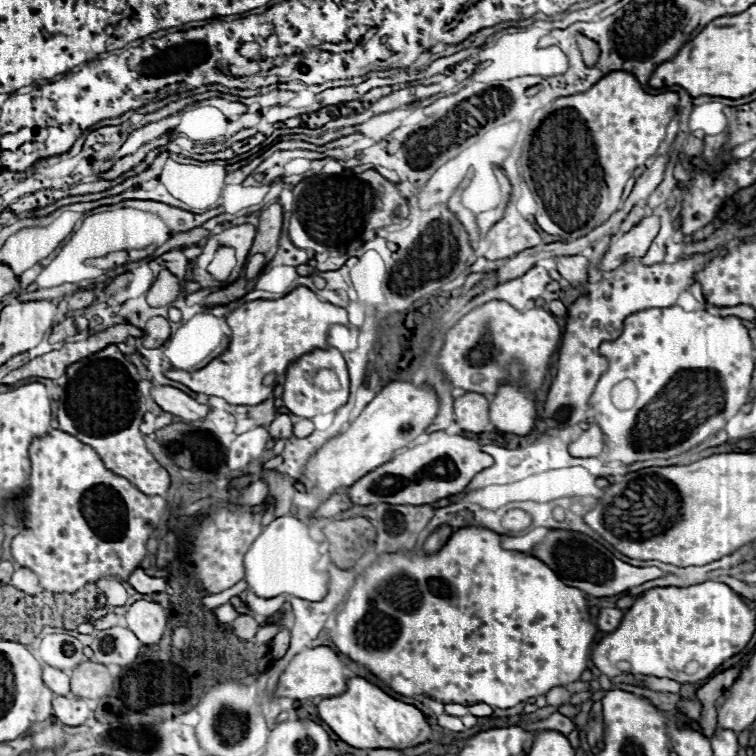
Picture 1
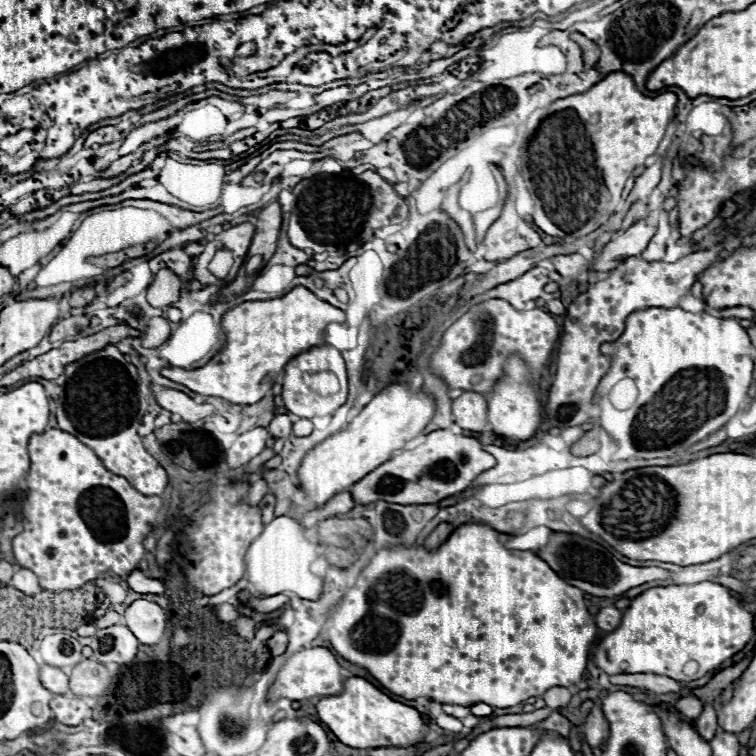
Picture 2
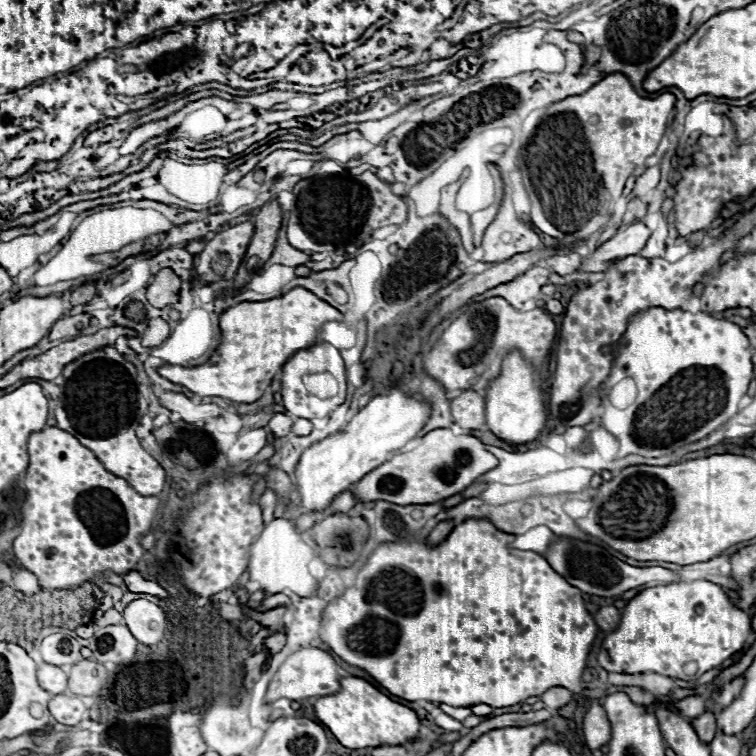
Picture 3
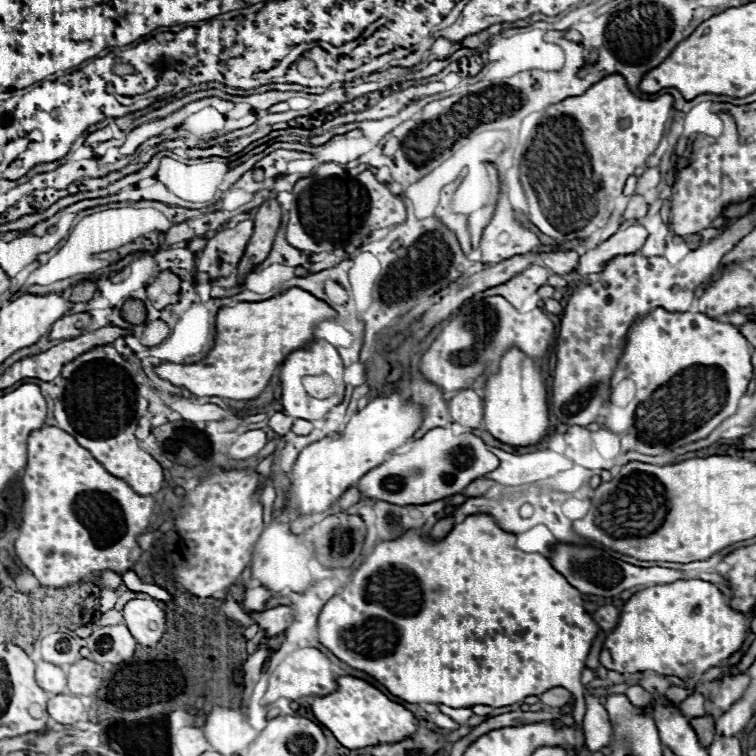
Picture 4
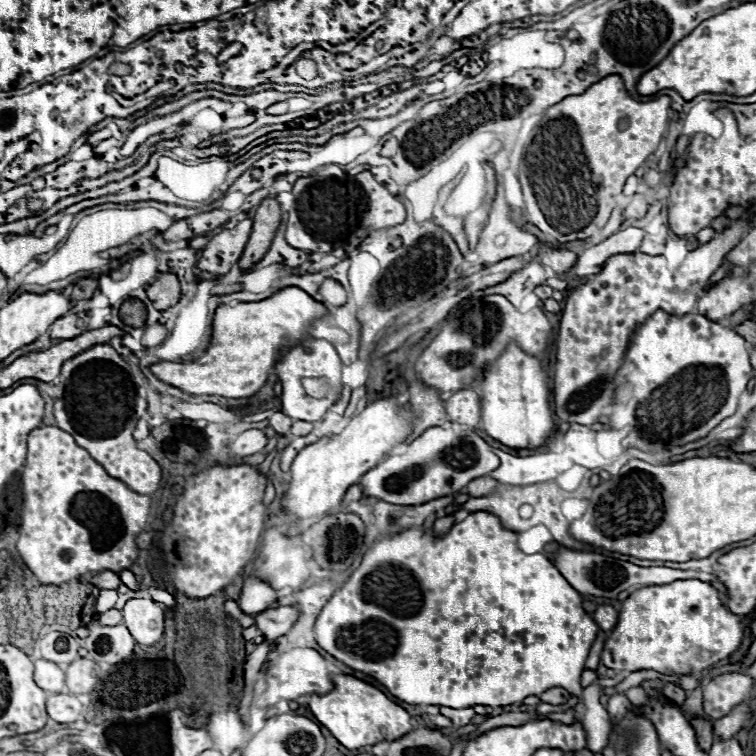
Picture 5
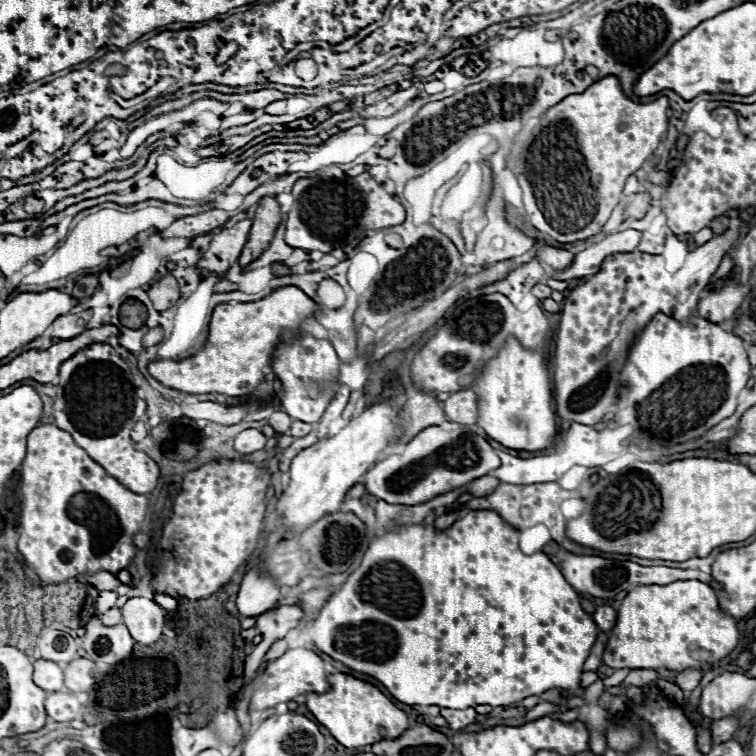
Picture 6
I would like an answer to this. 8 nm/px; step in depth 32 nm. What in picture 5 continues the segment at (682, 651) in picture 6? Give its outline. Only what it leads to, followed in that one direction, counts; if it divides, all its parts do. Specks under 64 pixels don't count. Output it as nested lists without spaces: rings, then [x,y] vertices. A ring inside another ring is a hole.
[[[676,580],[664,586],[646,586],[634,590],[620,608],[618,624],[610,632],[604,652],[602,664],[612,670],[656,670],[664,674],[688,674],[688,672],[704,672],[714,666],[718,660],[728,658],[742,642],[744,636],[744,618],[726,610],[720,602],[716,588],[708,582],[700,580]]]

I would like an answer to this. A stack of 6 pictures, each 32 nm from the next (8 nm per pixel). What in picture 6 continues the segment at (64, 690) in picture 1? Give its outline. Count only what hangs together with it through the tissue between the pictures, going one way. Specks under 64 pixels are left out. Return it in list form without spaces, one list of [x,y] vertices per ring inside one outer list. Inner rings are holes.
[[[36,660],[34,662],[34,684],[46,692],[62,690],[64,678],[62,678],[60,666],[50,660]]]

